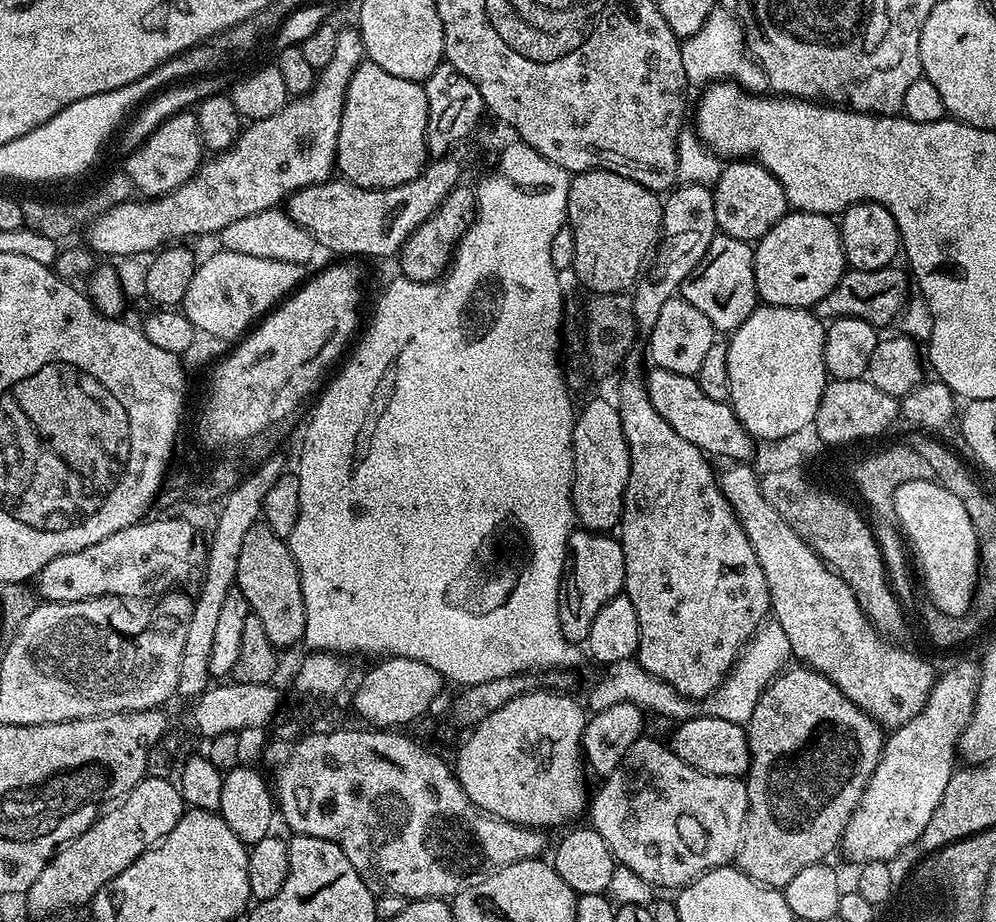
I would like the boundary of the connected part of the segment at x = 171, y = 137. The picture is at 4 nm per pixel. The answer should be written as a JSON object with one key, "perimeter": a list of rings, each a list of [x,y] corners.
{"perimeter":[[[195,111],[176,112],[168,116],[132,153],[124,164],[128,180],[144,198],[159,198],[173,192],[192,177],[205,159],[206,149],[200,138]]]}

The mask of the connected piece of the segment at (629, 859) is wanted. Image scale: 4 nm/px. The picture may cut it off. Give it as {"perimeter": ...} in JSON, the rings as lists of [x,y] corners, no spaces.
{"perimeter":[[[644,734],[626,750],[626,754],[618,762],[617,768],[608,776],[603,777],[601,784],[604,785],[597,792],[595,789],[586,808],[587,819],[592,819],[589,820],[590,826],[598,834],[602,834],[606,846],[610,846],[612,855],[616,857],[617,865],[624,865],[630,870],[634,870],[639,877],[652,884],[653,889],[673,888],[673,890],[679,890],[684,885],[692,883],[703,872],[709,872],[711,868],[731,865],[735,861],[736,851],[739,850],[740,841],[744,838],[744,825],[748,822],[748,786],[743,779],[735,776],[715,776],[706,774],[702,770],[694,770],[686,762],[682,762],[682,758],[678,758],[678,754],[674,754],[665,741],[663,744],[662,741],[655,740],[649,734]]]}

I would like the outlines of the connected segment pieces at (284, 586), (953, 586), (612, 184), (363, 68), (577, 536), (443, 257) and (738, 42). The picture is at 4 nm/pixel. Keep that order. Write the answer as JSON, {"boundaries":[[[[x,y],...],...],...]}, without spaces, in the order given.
{"boundaries":[[[[258,522],[246,530],[242,554],[238,554],[235,587],[244,595],[251,615],[257,616],[266,629],[266,638],[278,650],[292,648],[303,641],[306,630],[306,606],[300,589],[298,566],[288,549],[285,537],[274,534],[267,524]]],[[[935,479],[911,480],[898,486],[891,511],[896,512],[894,520],[910,549],[915,571],[924,579],[931,607],[942,614],[962,615],[971,605],[980,572],[980,543],[962,498],[950,494]]],[[[597,168],[575,173],[570,179],[566,221],[566,227],[574,234],[571,271],[592,294],[627,293],[640,279],[646,261],[657,247],[663,209],[657,193],[630,178],[622,178],[622,174]]],[[[362,62],[348,83],[336,168],[343,179],[363,188],[393,188],[418,178],[428,155],[428,99],[423,83],[398,78],[382,66]]],[[[573,530],[568,539],[568,557],[564,559],[564,573],[560,575],[560,605],[558,618],[562,626],[562,634],[570,643],[583,645],[590,634],[590,626],[597,616],[598,610],[610,602],[610,598],[621,595],[626,578],[626,558],[622,554],[622,546],[615,535],[602,532]]],[[[461,182],[454,190],[450,190],[436,213],[426,218],[426,222],[422,222],[422,226],[418,226],[418,230],[414,230],[414,234],[410,234],[410,238],[406,238],[406,242],[400,247],[399,275],[403,279],[431,284],[441,279],[448,271],[456,245],[476,219],[476,194],[471,187],[467,188],[466,184]]],[[[717,6],[693,36],[683,37],[680,49],[682,70],[686,70],[689,85],[707,86],[718,80],[731,80],[732,83],[740,85],[745,92],[760,94],[768,88],[766,74],[746,51],[746,36],[744,40],[744,32],[740,29],[739,22],[724,9],[724,6]]]]}

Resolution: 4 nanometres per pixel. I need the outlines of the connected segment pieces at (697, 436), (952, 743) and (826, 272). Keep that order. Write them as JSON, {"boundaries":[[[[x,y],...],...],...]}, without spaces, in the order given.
{"boundaries":[[[[655,366],[649,369],[646,372],[646,387],[650,402],[654,410],[658,410],[658,414],[662,414],[666,422],[670,422],[671,428],[678,435],[686,438],[686,442],[694,442],[694,446],[701,448],[709,457],[729,456],[727,459],[732,462],[751,461],[754,438],[734,414],[731,403],[715,401],[714,398],[702,394],[702,386],[698,386],[695,376],[674,374]]],[[[975,659],[964,660],[961,664],[954,665],[949,672],[941,671],[936,677],[936,685],[930,690],[926,706],[922,706],[922,710],[914,714],[910,722],[887,733],[878,766],[858,806],[853,810],[852,817],[845,824],[843,836],[840,837],[840,848],[853,860],[853,865],[859,866],[879,860],[895,861],[895,856],[903,848],[915,845],[919,841],[922,830],[926,830],[926,822],[930,822],[930,814],[934,814],[934,810],[938,810],[938,802],[942,802],[946,782],[950,782],[952,773],[957,767],[960,735],[970,722],[979,681],[980,666]]],[[[789,211],[788,215],[778,221],[771,230],[755,241],[754,278],[756,279],[756,295],[765,305],[774,308],[806,308],[815,309],[816,304],[838,286],[843,278],[846,265],[844,251],[840,241],[840,229],[832,216],[823,216],[813,212]]]]}

